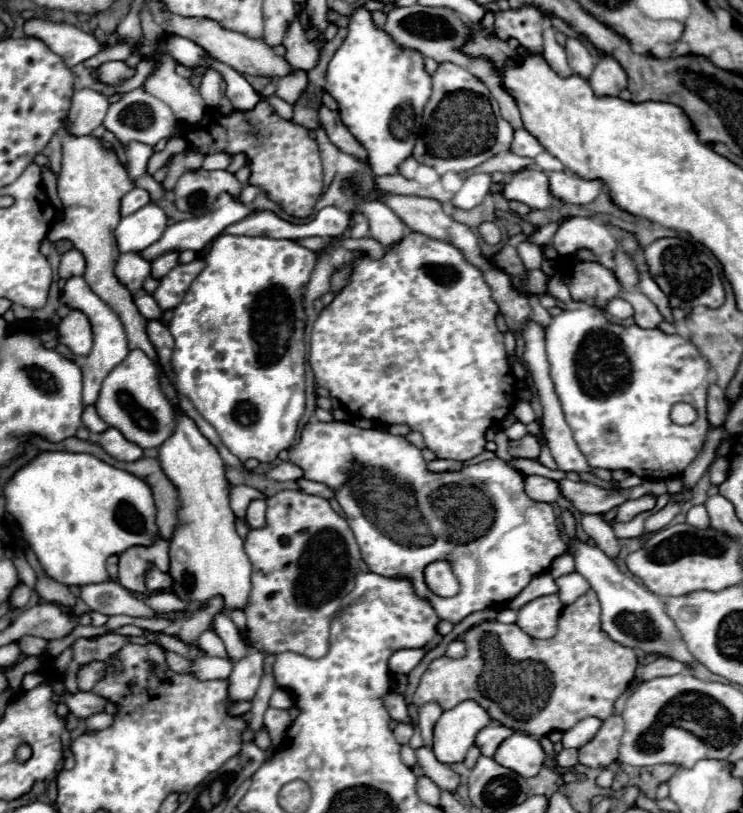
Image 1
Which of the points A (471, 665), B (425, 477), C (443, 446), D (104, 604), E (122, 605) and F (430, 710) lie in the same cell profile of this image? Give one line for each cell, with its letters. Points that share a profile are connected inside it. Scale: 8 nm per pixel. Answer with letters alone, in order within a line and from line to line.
A
B
C
D E
F

